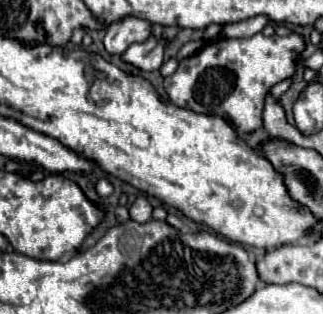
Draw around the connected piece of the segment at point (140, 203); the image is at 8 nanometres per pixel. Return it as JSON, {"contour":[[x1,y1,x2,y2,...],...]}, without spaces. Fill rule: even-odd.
{"contour":[[138,196,130,206,130,218,136,222,148,222,152,218,152,206,146,200,146,196]]}

